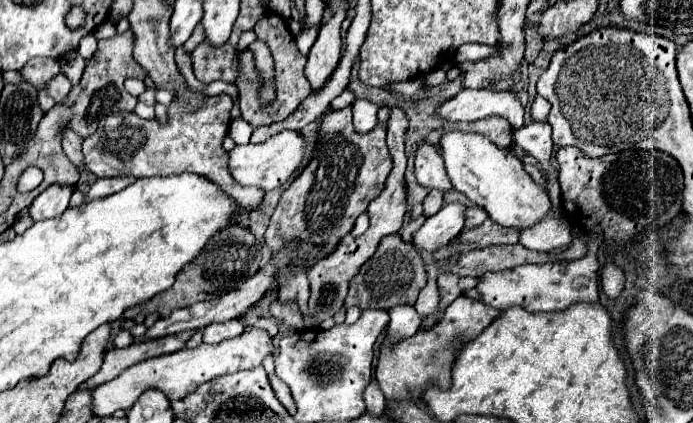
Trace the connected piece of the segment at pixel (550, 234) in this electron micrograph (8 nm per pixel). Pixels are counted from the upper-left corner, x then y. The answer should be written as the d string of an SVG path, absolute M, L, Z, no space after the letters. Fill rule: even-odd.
M546 181L546 187L548 187L550 201L552 201L552 211L538 225L524 229L520 233L520 243L532 251L550 253L558 247L570 247L572 245L572 233L570 233L568 221L560 215L558 181Z

